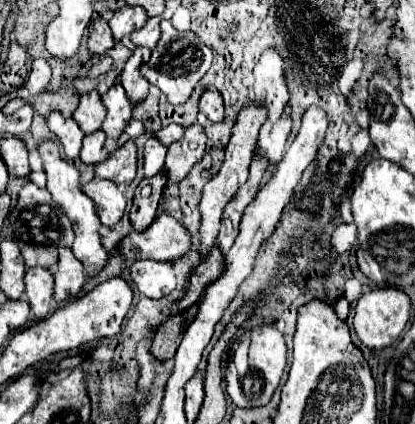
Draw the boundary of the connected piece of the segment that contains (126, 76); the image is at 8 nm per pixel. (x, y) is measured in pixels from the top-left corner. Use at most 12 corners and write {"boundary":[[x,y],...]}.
{"boundary":[[136,47],[120,73],[132,103],[148,95],[148,79],[140,75],[150,49]]}

